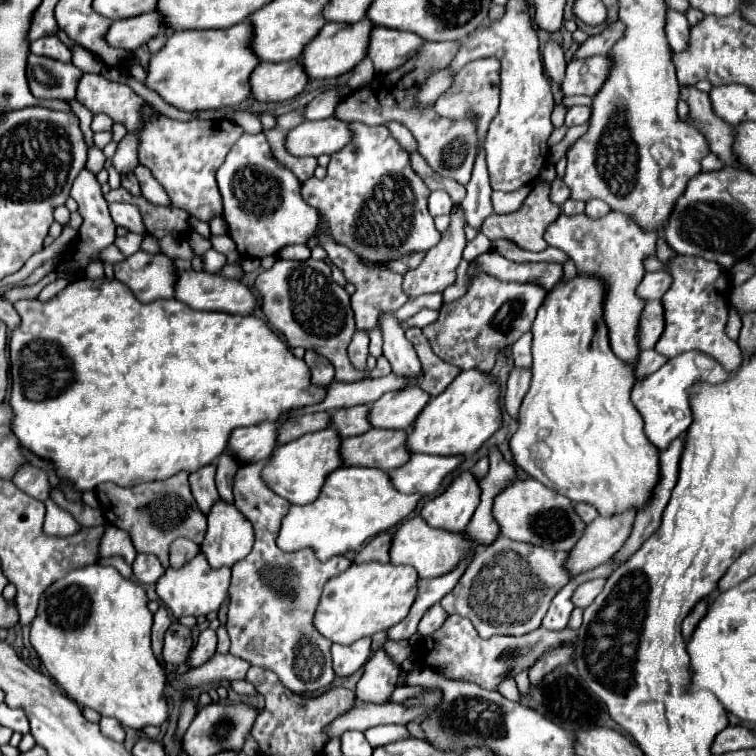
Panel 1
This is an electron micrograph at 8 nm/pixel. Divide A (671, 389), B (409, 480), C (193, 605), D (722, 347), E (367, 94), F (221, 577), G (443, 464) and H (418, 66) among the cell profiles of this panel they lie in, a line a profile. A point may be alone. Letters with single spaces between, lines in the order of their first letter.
A
B G
C F
D
E H

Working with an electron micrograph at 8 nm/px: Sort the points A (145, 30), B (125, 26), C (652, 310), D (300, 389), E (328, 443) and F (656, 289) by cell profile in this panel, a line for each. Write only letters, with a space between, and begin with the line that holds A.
A B
C
D
E
F

